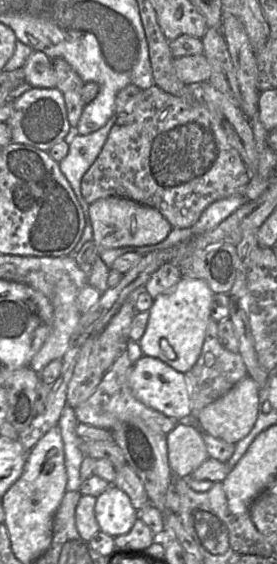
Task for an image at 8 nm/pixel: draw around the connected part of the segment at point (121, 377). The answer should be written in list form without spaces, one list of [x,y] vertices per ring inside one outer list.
[[[127,351],[121,352],[111,367],[105,372],[100,384],[93,394],[84,402],[74,408],[78,422],[97,428],[111,430],[117,423],[140,418],[144,421],[153,421],[160,430],[167,434],[174,429],[178,421],[169,418],[162,413],[147,407],[133,394],[128,377],[133,364],[129,359]]]

